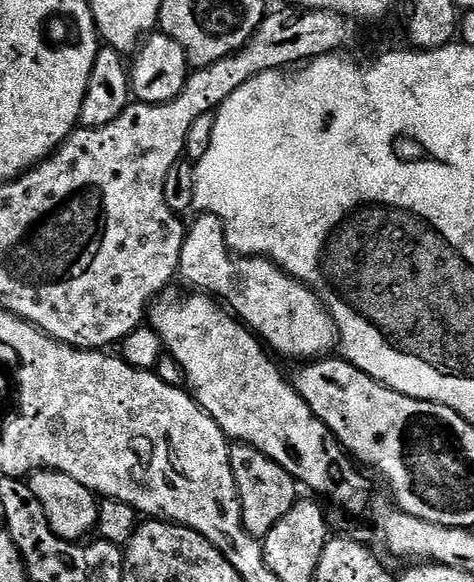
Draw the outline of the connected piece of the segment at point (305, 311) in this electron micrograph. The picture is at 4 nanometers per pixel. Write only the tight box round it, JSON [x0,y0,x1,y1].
[178,213,339,360]

